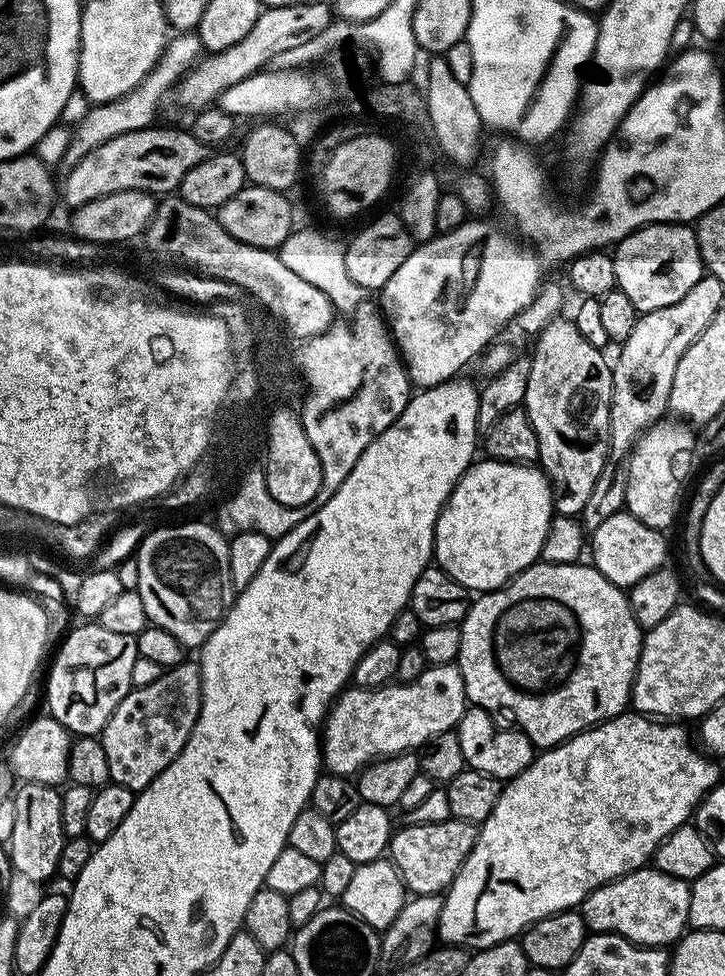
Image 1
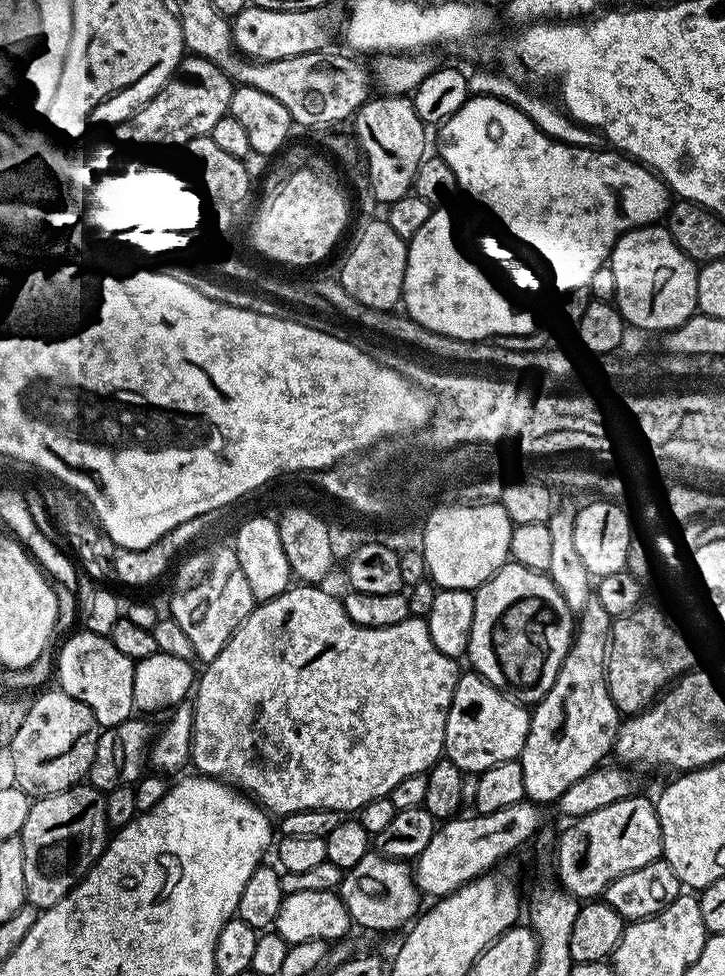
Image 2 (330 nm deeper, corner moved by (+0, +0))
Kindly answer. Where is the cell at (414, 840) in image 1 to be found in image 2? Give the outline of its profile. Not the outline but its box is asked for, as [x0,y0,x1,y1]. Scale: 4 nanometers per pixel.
[338,850,422,932]

